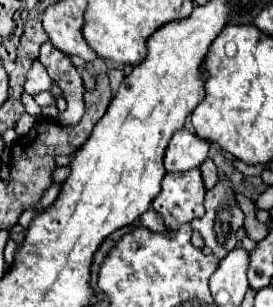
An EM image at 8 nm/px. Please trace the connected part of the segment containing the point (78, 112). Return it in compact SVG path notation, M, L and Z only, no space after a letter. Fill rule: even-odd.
M50 41L40 47L38 59L45 65L49 77L53 77L53 81L61 87L67 99L67 111L57 117L59 125L77 125L85 113L85 89L79 71L69 61L69 57L56 49Z

